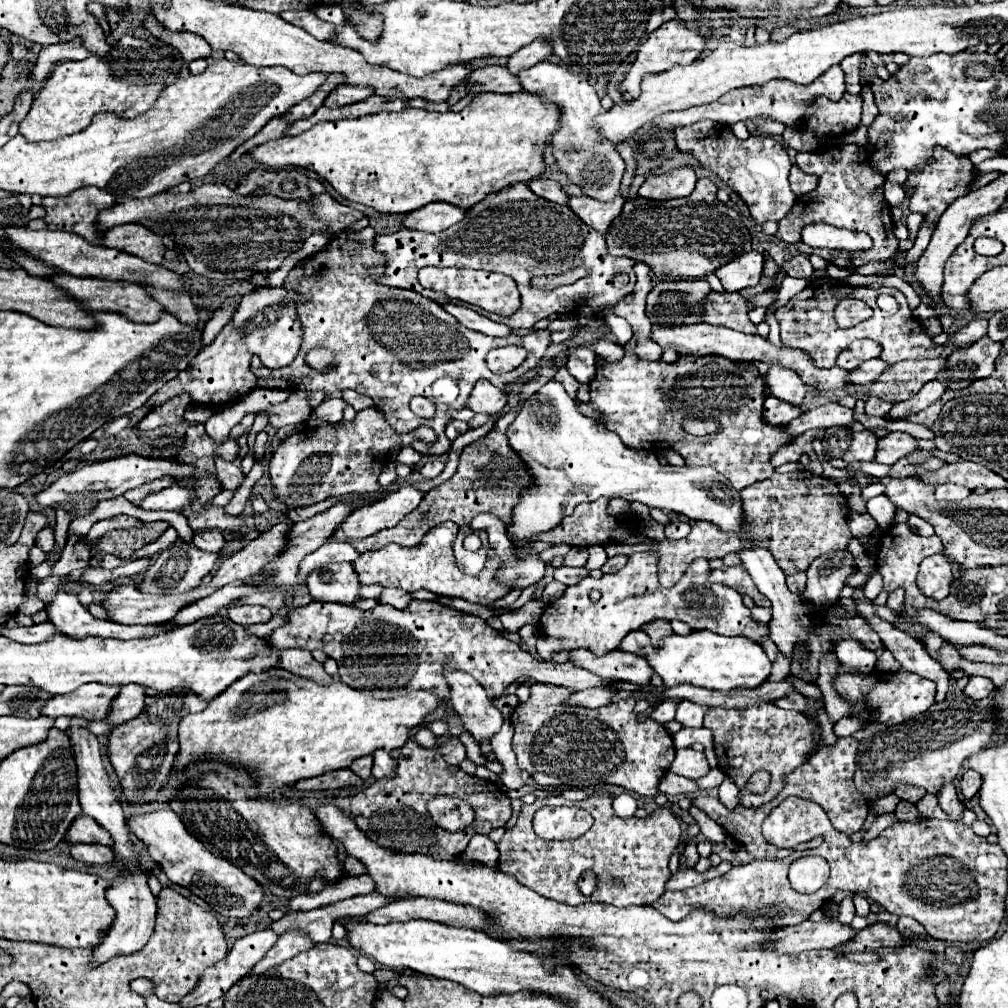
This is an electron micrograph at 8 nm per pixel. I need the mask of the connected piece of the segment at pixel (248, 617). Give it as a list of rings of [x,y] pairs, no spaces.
[[[239,606],[239,608],[231,608],[227,614],[233,622],[237,624],[257,624],[257,622],[269,622],[271,620],[271,610],[263,608],[263,606]]]

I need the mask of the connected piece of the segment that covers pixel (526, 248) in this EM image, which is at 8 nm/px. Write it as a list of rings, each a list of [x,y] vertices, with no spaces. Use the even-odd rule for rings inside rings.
[[[525,182],[511,184],[491,196],[485,196],[479,204],[467,210],[467,216],[437,234],[429,232],[413,232],[411,228],[401,228],[395,234],[379,236],[375,240],[375,248],[387,256],[387,266],[381,284],[414,290],[424,297],[430,298],[440,305],[457,303],[449,300],[443,293],[425,289],[417,280],[417,272],[423,266],[463,266],[463,268],[487,268],[503,274],[511,274],[521,292],[521,308],[513,316],[501,316],[499,322],[523,330],[533,328],[535,322],[547,318],[549,314],[561,316],[603,316],[607,326],[617,338],[617,344],[627,344],[631,340],[631,328],[625,320],[617,318],[611,310],[625,294],[633,290],[636,275],[633,274],[633,260],[615,258],[615,274],[629,274],[627,288],[613,288],[613,256],[607,252],[605,236],[587,228],[575,212],[567,206],[551,204],[541,196],[535,196]],[[583,266],[587,276],[577,280],[571,286],[561,286],[551,292],[535,290],[529,286],[529,280],[539,274],[563,274]]]

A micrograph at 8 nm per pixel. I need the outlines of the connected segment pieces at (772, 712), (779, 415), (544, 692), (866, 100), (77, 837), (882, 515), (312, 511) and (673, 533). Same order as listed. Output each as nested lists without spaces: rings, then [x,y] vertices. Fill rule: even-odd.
[[[759,704],[747,710],[725,710],[711,708],[705,716],[705,726],[713,730],[715,752],[719,758],[719,768],[743,788],[755,770],[767,770],[771,774],[771,784],[763,794],[745,792],[741,804],[747,808],[757,808],[773,800],[783,788],[783,778],[803,764],[823,742],[823,732],[815,720],[803,712],[781,710],[775,704]]]
[[[767,396],[763,404],[763,418],[769,424],[789,424],[797,416],[803,414],[803,406],[795,404],[785,404],[785,400],[779,400],[775,396]]]
[[[531,684],[531,696],[529,696],[529,700],[527,700],[525,704],[519,704],[519,706],[513,710],[513,714],[511,714],[511,724],[513,724],[513,728],[515,728],[513,750],[515,750],[515,754],[517,754],[517,764],[519,764],[519,768],[521,768],[521,770],[527,770],[527,772],[535,778],[535,782],[537,782],[539,786],[573,786],[573,788],[583,786],[583,788],[587,788],[587,786],[595,786],[595,782],[599,782],[599,784],[605,782],[605,784],[621,786],[621,788],[625,788],[625,790],[629,790],[629,792],[635,792],[635,794],[639,794],[639,796],[657,796],[657,794],[659,794],[659,782],[661,782],[661,778],[667,774],[667,770],[669,770],[669,766],[671,766],[671,762],[673,762],[673,758],[675,758],[673,738],[671,738],[671,734],[667,732],[667,728],[661,726],[661,724],[657,724],[657,722],[651,720],[649,716],[647,716],[645,720],[637,720],[639,714],[633,710],[633,706],[635,706],[635,702],[637,702],[635,696],[623,698],[623,700],[619,700],[619,702],[607,704],[607,708],[597,708],[597,710],[569,706],[569,704],[565,702],[565,700],[569,700],[569,696],[571,696],[571,690],[567,690],[567,688],[559,688],[559,686],[553,686],[553,684],[551,684],[551,686],[549,686],[549,684]]]
[[[863,86],[861,96],[863,96],[863,118],[861,118],[861,122],[865,126],[869,126],[875,120],[875,116],[877,116],[877,106],[873,102],[873,92],[871,92],[869,86]]]
[[[77,816],[71,822],[71,828],[67,830],[65,840],[71,844],[97,842],[97,844],[109,844],[111,846],[111,836],[107,836],[107,832],[103,828],[99,828],[99,824],[95,824],[95,820],[91,820],[89,816]]]
[[[875,496],[867,502],[867,512],[875,518],[875,522],[887,530],[893,524],[893,514],[895,514],[895,504],[889,502],[887,496]]]
[[[328,498],[322,502],[308,506],[306,508],[301,508],[298,510],[294,510],[294,509],[288,510],[287,514],[290,521],[294,524],[306,520],[307,518],[311,518],[311,516],[314,516],[319,512],[323,512],[327,510],[331,506],[335,505],[338,501],[339,500],[337,499]]]
[[[671,522],[665,526],[665,538],[685,538],[689,534],[691,526],[683,522]]]

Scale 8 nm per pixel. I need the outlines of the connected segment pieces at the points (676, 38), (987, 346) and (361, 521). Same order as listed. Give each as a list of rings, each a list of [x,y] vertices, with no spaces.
[[[669,20],[669,22],[661,24],[655,32],[649,34],[647,42],[639,48],[637,58],[635,58],[631,70],[627,72],[625,80],[621,82],[621,88],[619,88],[619,90],[621,90],[623,98],[625,98],[625,100],[633,100],[633,98],[639,96],[639,84],[641,84],[643,74],[669,70],[673,64],[691,64],[693,60],[697,60],[697,58],[701,56],[703,48],[705,48],[705,40],[703,40],[699,34],[695,34],[693,30],[683,28],[677,20]]]
[[[989,336],[979,338],[969,348],[955,350],[949,358],[945,368],[939,372],[937,380],[943,380],[947,388],[963,390],[971,382],[979,378],[987,378],[995,372],[995,360],[1001,352],[1001,344],[991,340]]]
[[[409,484],[399,488],[397,492],[389,492],[383,500],[373,502],[371,506],[363,506],[355,510],[333,534],[335,540],[347,538],[365,538],[383,528],[391,528],[399,524],[409,512],[413,512],[423,498],[423,492]]]

